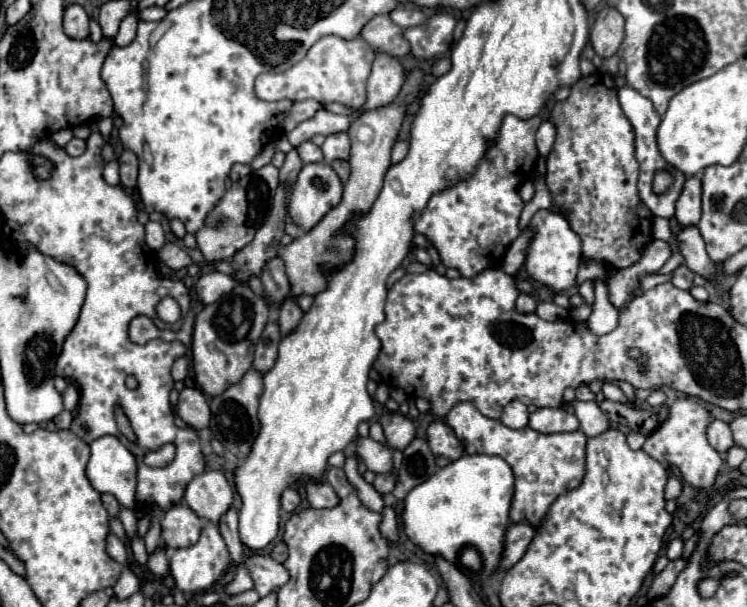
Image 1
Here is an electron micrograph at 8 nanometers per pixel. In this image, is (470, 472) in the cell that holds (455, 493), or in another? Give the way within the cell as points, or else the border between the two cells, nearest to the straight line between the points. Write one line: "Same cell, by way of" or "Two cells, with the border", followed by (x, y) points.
Same cell, by way of (465, 483)

